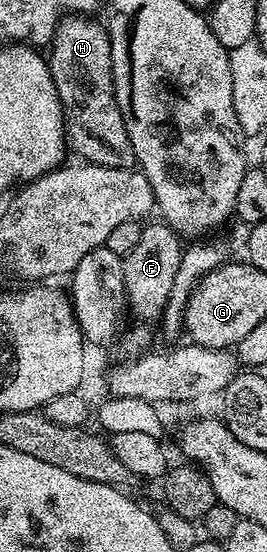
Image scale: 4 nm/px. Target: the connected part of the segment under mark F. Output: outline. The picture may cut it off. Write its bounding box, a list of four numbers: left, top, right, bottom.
[123,221,181,323]

